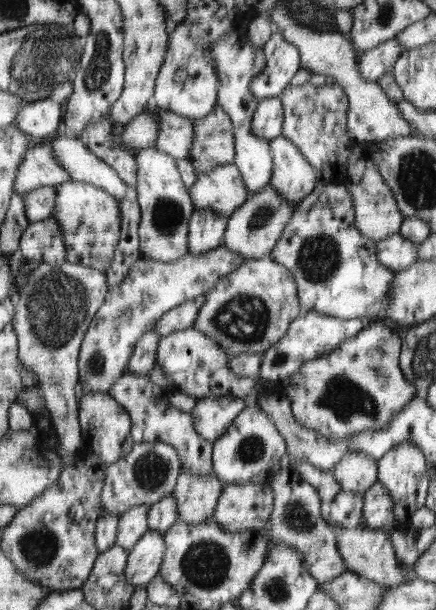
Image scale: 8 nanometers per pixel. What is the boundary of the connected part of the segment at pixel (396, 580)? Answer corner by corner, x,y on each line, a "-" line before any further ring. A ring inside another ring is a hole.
335,525
331,530
348,571
358,573
358,576
364,576
364,578
370,578
372,582
378,582
380,586
388,586
390,589
406,583
402,569
398,568
392,540
386,529
368,529
363,525
356,528
345,528

